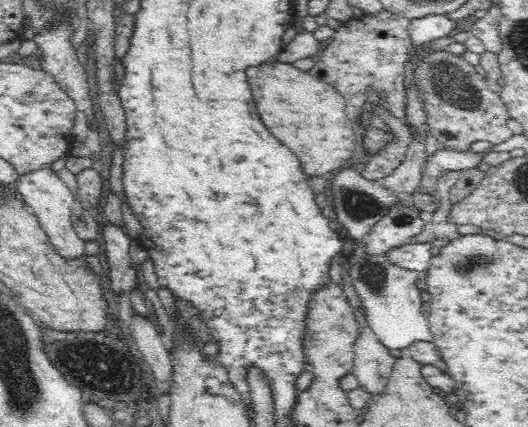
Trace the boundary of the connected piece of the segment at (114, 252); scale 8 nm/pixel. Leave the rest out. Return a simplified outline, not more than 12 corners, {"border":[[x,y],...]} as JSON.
{"border":[[107,224],[102,239],[112,291],[133,291],[139,281],[129,254],[132,240]]}

